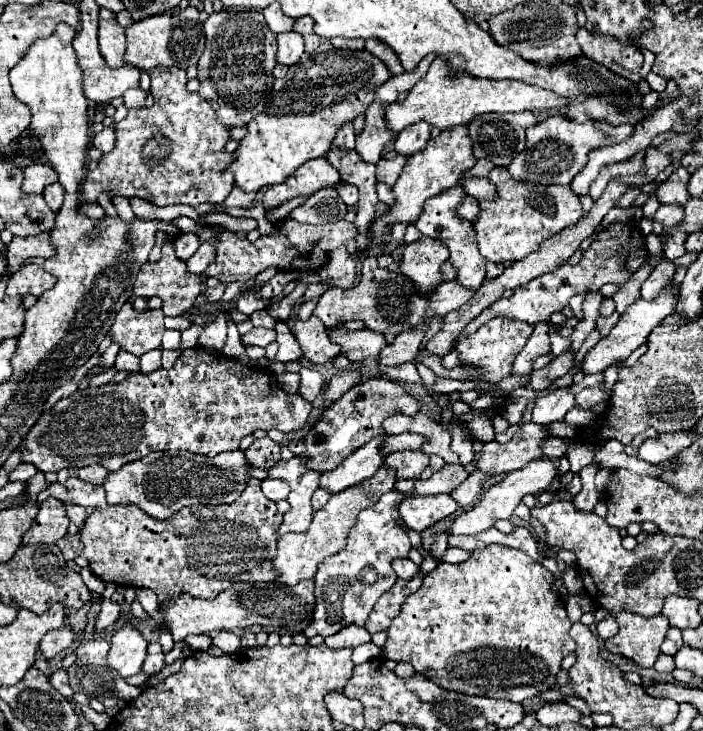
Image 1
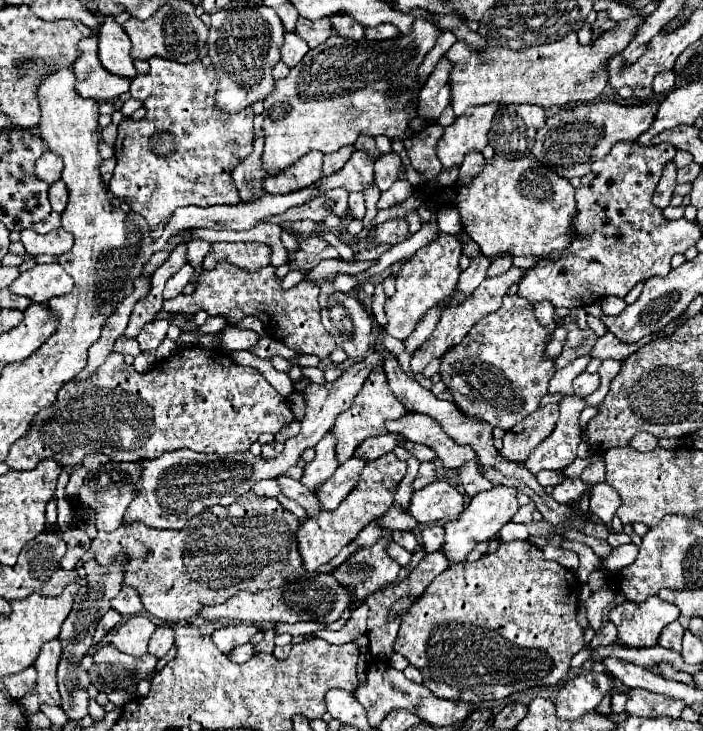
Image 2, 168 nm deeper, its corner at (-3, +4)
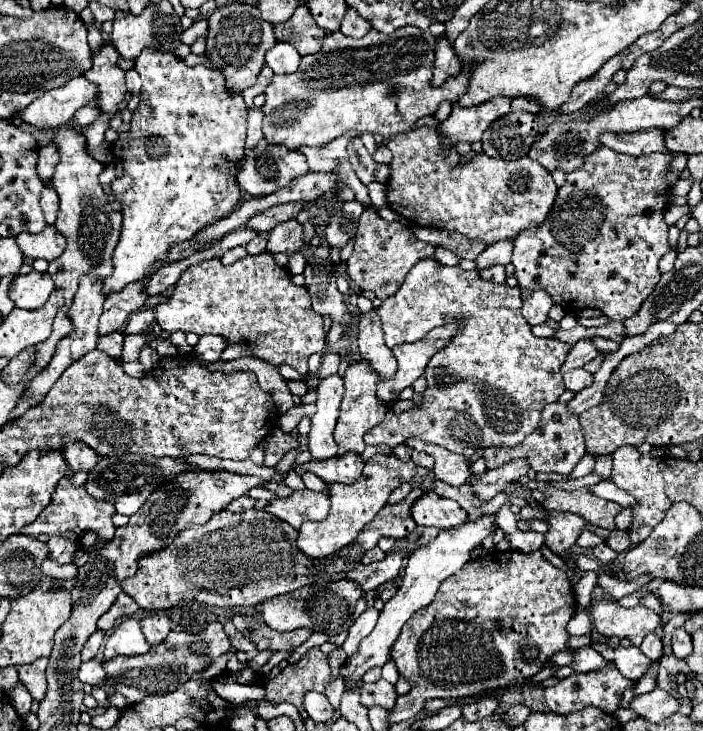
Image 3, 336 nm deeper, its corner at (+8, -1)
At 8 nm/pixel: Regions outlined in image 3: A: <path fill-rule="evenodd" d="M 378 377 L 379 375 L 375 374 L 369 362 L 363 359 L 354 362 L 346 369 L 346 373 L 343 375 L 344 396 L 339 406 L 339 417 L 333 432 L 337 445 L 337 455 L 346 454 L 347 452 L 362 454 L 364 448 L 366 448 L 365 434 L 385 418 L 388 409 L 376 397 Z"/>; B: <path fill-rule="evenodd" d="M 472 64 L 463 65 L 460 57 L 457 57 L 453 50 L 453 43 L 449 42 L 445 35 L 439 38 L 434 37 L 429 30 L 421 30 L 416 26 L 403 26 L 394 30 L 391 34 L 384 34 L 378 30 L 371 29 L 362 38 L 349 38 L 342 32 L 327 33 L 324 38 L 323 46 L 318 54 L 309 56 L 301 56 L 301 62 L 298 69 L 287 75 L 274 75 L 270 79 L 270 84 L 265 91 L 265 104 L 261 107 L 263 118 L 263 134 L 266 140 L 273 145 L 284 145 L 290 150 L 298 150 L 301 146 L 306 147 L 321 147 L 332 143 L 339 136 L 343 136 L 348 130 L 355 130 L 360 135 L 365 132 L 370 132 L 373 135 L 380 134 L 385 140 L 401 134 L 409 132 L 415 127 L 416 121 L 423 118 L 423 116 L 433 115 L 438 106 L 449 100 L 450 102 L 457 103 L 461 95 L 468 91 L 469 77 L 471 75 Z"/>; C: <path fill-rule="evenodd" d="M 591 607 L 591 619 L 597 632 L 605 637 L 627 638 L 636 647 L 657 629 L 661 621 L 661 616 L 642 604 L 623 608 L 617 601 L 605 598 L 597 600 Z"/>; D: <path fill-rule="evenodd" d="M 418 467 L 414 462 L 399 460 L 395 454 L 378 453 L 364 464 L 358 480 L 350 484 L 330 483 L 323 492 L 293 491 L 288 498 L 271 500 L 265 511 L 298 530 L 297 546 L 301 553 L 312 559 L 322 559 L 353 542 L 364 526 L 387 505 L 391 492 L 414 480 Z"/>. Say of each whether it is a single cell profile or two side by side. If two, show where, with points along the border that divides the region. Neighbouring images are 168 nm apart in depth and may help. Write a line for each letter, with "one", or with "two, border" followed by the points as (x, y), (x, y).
A: one
B: two, border (437, 38), (431, 82), (439, 85), (449, 76), (457, 74), (464, 66)
C: one
D: two, border (327, 486), (329, 498), (327, 515), (321, 520), (305, 521), (298, 530)

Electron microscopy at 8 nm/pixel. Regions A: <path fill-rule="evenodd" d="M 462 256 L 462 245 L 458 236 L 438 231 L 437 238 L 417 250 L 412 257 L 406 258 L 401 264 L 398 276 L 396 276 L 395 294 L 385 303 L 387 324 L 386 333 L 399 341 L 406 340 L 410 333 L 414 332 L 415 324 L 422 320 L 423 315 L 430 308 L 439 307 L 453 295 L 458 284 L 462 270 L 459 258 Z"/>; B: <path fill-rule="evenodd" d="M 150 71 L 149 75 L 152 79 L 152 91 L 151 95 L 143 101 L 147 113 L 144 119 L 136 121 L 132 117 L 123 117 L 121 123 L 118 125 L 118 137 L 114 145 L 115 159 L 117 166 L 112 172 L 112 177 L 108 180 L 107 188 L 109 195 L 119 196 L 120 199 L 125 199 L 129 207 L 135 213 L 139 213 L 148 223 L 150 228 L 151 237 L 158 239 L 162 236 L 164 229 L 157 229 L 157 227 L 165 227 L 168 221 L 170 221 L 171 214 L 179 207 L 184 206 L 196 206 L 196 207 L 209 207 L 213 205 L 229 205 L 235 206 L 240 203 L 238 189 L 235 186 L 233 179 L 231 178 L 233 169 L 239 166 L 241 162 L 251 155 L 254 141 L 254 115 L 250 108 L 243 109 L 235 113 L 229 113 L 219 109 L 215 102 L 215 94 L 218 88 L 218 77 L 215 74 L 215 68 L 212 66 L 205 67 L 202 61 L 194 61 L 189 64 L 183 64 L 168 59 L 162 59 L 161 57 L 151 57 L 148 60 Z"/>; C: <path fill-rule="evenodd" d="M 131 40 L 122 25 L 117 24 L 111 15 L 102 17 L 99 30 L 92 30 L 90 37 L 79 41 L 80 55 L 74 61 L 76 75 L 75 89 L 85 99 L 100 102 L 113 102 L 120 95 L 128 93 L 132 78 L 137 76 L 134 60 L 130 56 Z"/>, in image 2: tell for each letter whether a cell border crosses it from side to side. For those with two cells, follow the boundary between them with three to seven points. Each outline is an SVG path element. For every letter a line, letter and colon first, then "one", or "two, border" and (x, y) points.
A: one
B: one
C: two, border (98, 30), (97, 51), (102, 66), (108, 72), (131, 78)

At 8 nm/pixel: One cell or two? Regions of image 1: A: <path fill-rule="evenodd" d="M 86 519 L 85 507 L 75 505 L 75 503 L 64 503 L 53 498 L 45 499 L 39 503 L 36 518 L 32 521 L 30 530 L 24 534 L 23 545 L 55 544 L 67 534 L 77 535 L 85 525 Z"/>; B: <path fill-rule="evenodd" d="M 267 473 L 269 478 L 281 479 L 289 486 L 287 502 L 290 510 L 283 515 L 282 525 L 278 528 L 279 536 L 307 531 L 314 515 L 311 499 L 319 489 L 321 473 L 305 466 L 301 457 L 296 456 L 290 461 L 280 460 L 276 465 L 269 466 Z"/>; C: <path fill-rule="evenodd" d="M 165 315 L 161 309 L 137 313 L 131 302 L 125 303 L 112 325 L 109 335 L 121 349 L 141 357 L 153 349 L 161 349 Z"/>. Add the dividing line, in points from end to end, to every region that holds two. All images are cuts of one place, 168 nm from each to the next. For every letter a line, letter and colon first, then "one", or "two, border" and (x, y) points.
A: two, border (65, 503), (64, 512), (68, 518), (67, 533)
B: one
C: one

